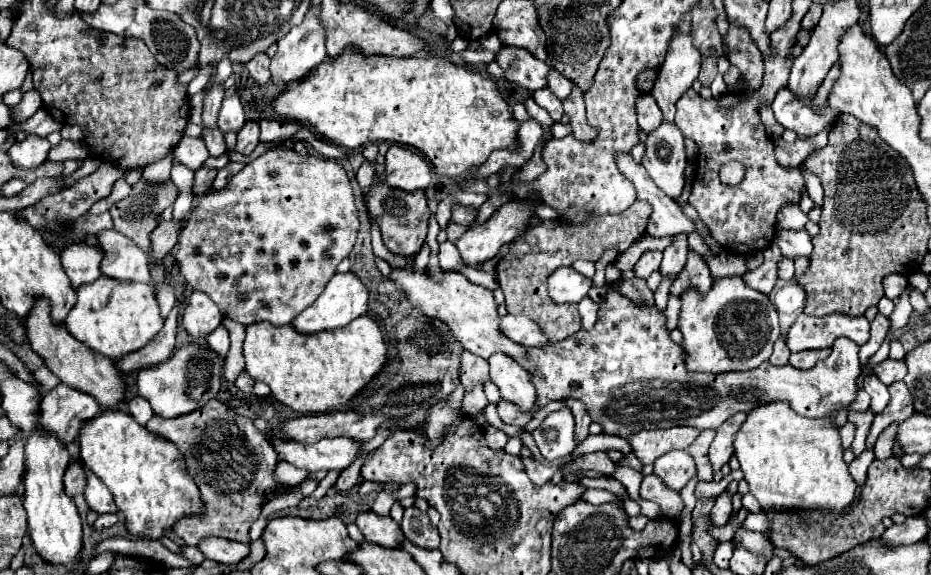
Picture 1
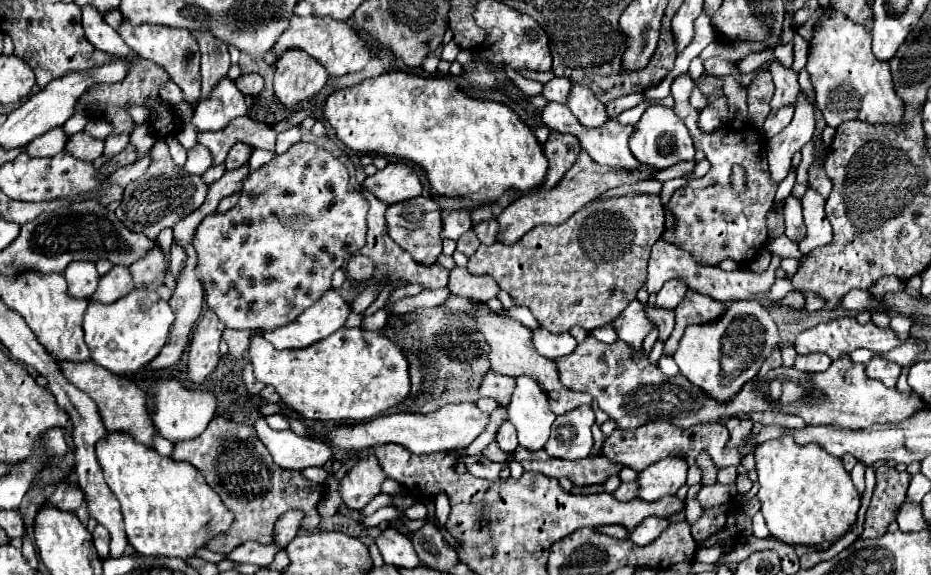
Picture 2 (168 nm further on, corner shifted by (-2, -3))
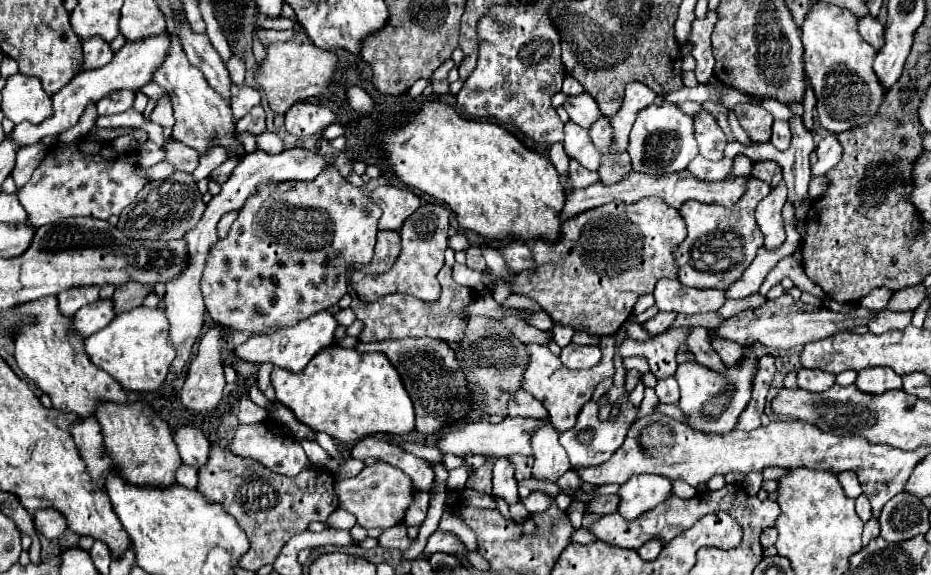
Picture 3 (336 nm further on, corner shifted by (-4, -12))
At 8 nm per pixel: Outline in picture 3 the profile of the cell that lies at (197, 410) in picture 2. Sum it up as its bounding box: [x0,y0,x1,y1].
[174,424,210,468]

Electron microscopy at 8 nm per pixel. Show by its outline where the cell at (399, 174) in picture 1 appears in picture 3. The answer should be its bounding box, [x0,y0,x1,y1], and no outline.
[370,186,420,230]

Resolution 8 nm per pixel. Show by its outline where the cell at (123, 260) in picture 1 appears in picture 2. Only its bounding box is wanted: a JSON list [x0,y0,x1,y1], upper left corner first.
[88,267,134,303]

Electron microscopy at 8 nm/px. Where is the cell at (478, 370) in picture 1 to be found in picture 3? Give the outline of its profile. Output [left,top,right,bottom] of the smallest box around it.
[508,390,548,420]

